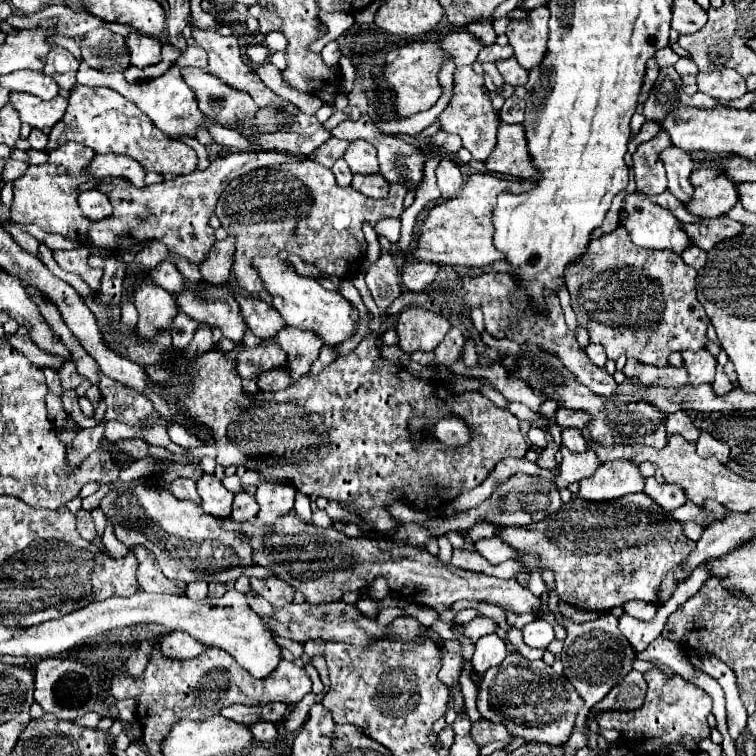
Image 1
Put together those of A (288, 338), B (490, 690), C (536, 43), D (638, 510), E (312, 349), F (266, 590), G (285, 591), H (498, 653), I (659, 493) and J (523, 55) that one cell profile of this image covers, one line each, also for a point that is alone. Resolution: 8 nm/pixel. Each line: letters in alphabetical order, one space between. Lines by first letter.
A E
B
C J
D
F G
H
I

